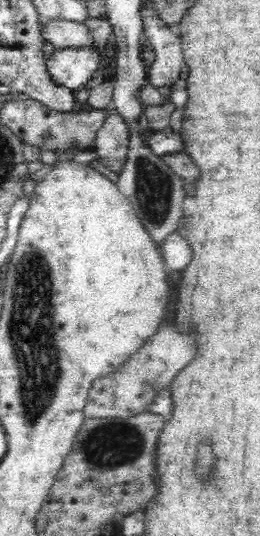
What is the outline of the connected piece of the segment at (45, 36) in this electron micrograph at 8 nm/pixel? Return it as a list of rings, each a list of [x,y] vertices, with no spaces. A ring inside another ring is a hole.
[[[48,20],[46,24],[40,24],[40,32],[42,32],[42,40],[46,44],[52,44],[58,50],[94,44],[94,38],[88,32],[88,28],[84,24],[78,24],[78,22]]]

